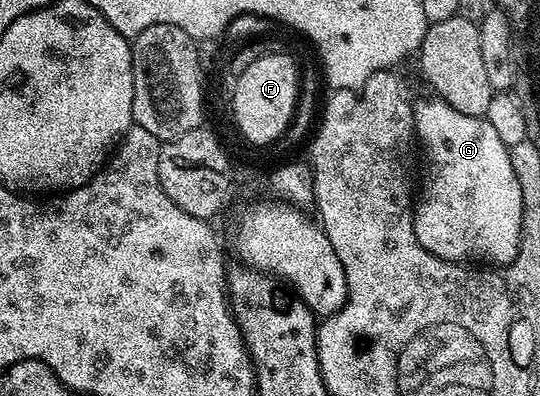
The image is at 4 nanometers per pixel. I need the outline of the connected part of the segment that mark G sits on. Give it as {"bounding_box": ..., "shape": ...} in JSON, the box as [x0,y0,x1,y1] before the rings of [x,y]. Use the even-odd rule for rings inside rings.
{"bounding_box":[413,98,523,266],"shape":[[[432,98],[433,100],[417,100],[413,105],[413,126],[415,129],[416,139],[425,147],[425,152],[429,155],[429,185],[425,188],[425,193],[420,193],[419,199],[415,204],[413,214],[413,229],[415,230],[415,238],[419,238],[419,242],[428,252],[435,254],[444,260],[452,260],[454,262],[480,262],[485,266],[508,266],[513,263],[517,257],[517,251],[521,248],[521,215],[523,214],[523,198],[521,197],[520,178],[516,174],[515,160],[509,157],[511,152],[510,145],[503,142],[503,138],[499,138],[499,133],[495,131],[495,126],[491,126],[491,122],[485,116],[472,116],[471,114],[461,114],[459,110],[452,108],[446,100],[440,98]]]}

